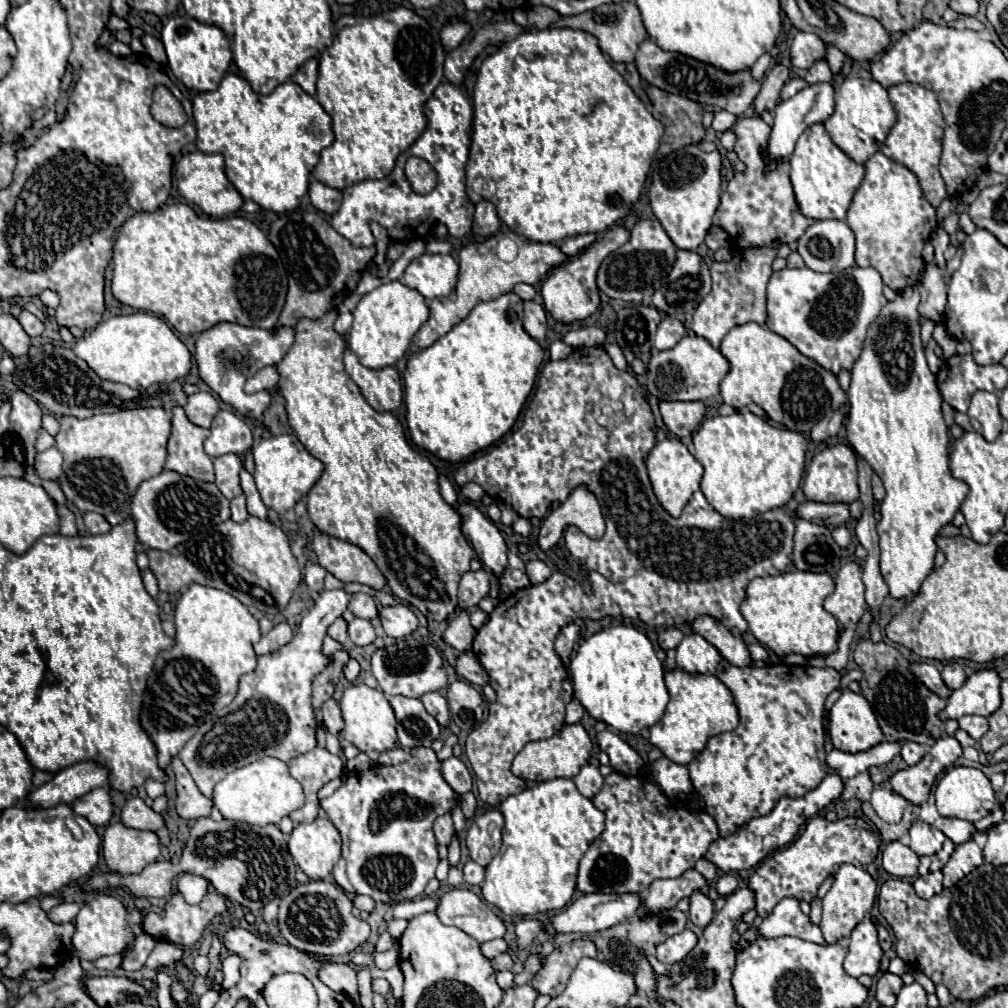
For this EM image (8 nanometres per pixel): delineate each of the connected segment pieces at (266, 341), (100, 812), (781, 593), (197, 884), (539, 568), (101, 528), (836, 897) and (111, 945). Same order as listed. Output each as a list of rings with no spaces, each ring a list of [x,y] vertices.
[[[220,322],[208,330],[204,330],[196,338],[196,364],[200,370],[200,378],[226,402],[230,404],[238,414],[248,418],[260,418],[266,406],[270,404],[268,392],[256,392],[246,394],[244,382],[254,376],[258,370],[266,366],[278,364],[284,354],[290,350],[294,342],[294,330],[292,328],[278,328],[276,334],[262,328],[246,328],[240,324]]]
[[[94,788],[72,804],[74,814],[80,814],[90,820],[94,826],[106,826],[114,814],[114,804],[106,788]]]
[[[784,572],[778,576],[754,578],[748,584],[746,598],[740,604],[740,612],[748,622],[750,632],[756,640],[772,650],[776,656],[782,654],[832,654],[838,644],[838,622],[832,614],[822,608],[828,594],[834,592],[834,580],[830,574],[814,572]]]
[[[182,874],[178,878],[178,890],[182,892],[184,900],[188,904],[198,904],[204,894],[208,892],[208,880],[204,880],[204,876],[194,876],[194,874]]]
[[[530,560],[526,562],[526,574],[532,584],[540,584],[548,580],[548,576],[552,576],[552,570],[542,560]]]
[[[86,512],[84,514],[84,522],[86,522],[86,528],[90,534],[106,534],[112,526],[106,522],[104,516],[96,514],[96,512]]]
[[[842,864],[838,868],[828,894],[822,900],[820,930],[828,944],[836,944],[836,942],[842,942],[844,938],[848,938],[850,932],[856,928],[856,924],[862,922],[870,914],[874,900],[876,900],[876,890],[878,890],[878,884],[864,868],[858,868],[854,864]]]
[[[98,894],[88,900],[76,920],[74,920],[74,936],[72,936],[74,954],[82,960],[96,960],[98,956],[112,956],[128,948],[128,922],[126,922],[126,908],[124,904],[108,894]]]

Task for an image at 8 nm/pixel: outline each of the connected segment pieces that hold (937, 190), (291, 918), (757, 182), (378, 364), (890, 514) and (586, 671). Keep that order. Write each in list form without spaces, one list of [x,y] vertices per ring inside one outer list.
[[[898,84],[888,88],[888,95],[896,114],[898,114],[898,122],[894,124],[894,128],[890,130],[882,152],[900,162],[902,166],[906,166],[908,170],[912,170],[920,182],[920,188],[924,192],[924,198],[938,208],[940,202],[944,198],[948,198],[944,180],[938,172],[938,164],[940,164],[940,154],[942,154],[942,138],[944,138],[944,118],[938,106],[938,98],[932,90],[922,88],[918,84]]]
[[[318,880],[292,888],[278,904],[278,928],[290,946],[324,956],[340,956],[354,952],[370,936],[370,926],[352,912],[352,902],[334,882]]]
[[[738,118],[736,122],[736,156],[746,164],[744,172],[736,172],[728,180],[726,192],[720,196],[720,206],[714,214],[712,224],[726,230],[730,236],[732,258],[726,262],[718,262],[710,266],[712,274],[712,292],[698,304],[694,310],[690,328],[696,336],[704,336],[714,348],[720,346],[722,338],[740,324],[756,322],[764,324],[766,320],[766,284],[772,276],[772,260],[782,244],[796,242],[806,228],[814,222],[804,216],[796,204],[796,196],[790,184],[790,164],[782,160],[774,170],[768,168],[768,156],[764,156],[764,148],[768,148],[770,126],[758,118]]]
[[[394,280],[388,284],[380,284],[372,292],[368,292],[360,304],[356,306],[354,324],[348,332],[348,348],[360,358],[366,368],[386,368],[394,366],[410,346],[414,334],[428,320],[428,306],[420,292],[412,292],[406,284]]]
[[[916,286],[904,288],[894,300],[886,302],[880,316],[868,326],[868,336],[862,344],[862,352],[852,366],[852,380],[848,388],[850,410],[846,416],[848,442],[858,456],[862,456],[872,470],[882,478],[886,498],[880,504],[882,520],[878,522],[880,536],[880,568],[890,594],[894,598],[912,598],[924,578],[934,566],[934,554],[938,550],[934,538],[944,524],[948,524],[960,510],[962,500],[968,494],[968,486],[952,478],[948,468],[948,428],[942,418],[942,394],[936,384],[936,376],[930,372],[920,340],[920,292]]]
[[[620,624],[592,634],[578,648],[568,670],[574,684],[574,698],[580,700],[592,718],[606,722],[618,732],[640,734],[662,718],[668,704],[662,662],[646,634],[632,626]]]

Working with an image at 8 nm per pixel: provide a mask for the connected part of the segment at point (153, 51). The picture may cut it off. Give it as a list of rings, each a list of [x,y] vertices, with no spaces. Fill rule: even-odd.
[[[145,34],[142,38],[142,44],[145,48],[145,53],[150,56],[152,60],[164,66],[167,65],[167,56],[160,39]]]

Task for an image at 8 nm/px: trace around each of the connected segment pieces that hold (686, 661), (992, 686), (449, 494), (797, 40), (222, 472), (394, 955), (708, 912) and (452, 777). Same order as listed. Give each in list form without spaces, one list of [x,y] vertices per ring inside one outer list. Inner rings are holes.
[[[700,634],[684,636],[684,640],[676,648],[678,668],[692,674],[714,674],[720,660],[720,652]]]
[[[978,670],[974,672],[962,688],[954,690],[948,698],[946,708],[940,718],[960,718],[964,714],[980,714],[990,716],[1000,706],[1000,678],[994,670]]]
[[[440,476],[440,494],[442,494],[442,498],[448,502],[448,504],[456,504],[456,490],[454,490],[454,486],[450,484],[450,480],[446,478],[446,476]]]
[[[798,32],[790,46],[790,60],[796,68],[810,68],[816,60],[826,56],[826,44],[810,32]]]
[[[224,454],[224,456],[214,458],[216,486],[228,500],[242,494],[242,488],[240,488],[240,470],[242,468],[244,466],[242,466],[242,460],[238,454]]]
[[[398,946],[388,950],[388,952],[382,952],[378,956],[374,956],[374,964],[378,970],[388,970],[388,968],[394,968],[398,964]]]
[[[694,892],[690,896],[690,910],[688,910],[688,918],[700,926],[700,928],[706,928],[712,918],[714,918],[714,906],[712,906],[712,900],[708,896],[704,896],[702,892]]]
[[[452,756],[452,758],[444,760],[442,762],[442,774],[444,774],[444,780],[452,786],[452,790],[456,794],[470,792],[470,788],[472,788],[472,776],[470,776],[466,764],[460,758]]]

